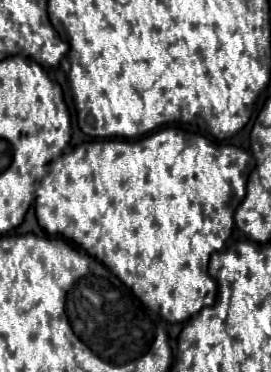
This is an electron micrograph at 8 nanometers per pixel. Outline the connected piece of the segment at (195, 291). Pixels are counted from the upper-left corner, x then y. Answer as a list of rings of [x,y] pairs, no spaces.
[[[161,128],[149,136],[137,138],[137,140],[101,140],[101,142],[83,142],[75,146],[69,154],[61,154],[47,166],[47,176],[39,182],[37,196],[35,196],[35,214],[39,224],[51,234],[51,236],[65,236],[67,240],[75,242],[81,246],[87,254],[95,256],[101,260],[115,276],[121,276],[125,284],[129,284],[129,289],[143,302],[153,308],[159,316],[163,316],[167,322],[187,322],[191,316],[195,316],[201,308],[213,306],[215,296],[217,296],[217,284],[215,280],[207,274],[207,262],[213,252],[219,252],[227,238],[231,236],[233,230],[233,214],[235,208],[239,206],[237,202],[243,200],[245,196],[245,184],[249,178],[249,166],[253,164],[251,156],[231,144],[217,144],[211,142],[209,138],[201,134],[193,134],[181,128]]]

